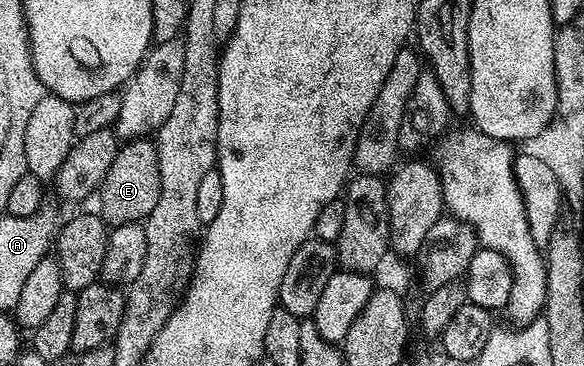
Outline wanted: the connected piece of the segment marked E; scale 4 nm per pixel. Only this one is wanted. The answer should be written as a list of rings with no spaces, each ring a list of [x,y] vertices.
[[[131,139],[120,148],[117,159],[113,159],[113,167],[109,167],[109,175],[105,175],[103,186],[99,188],[97,194],[98,212],[101,214],[108,226],[133,225],[142,223],[157,207],[157,199],[161,196],[161,171],[157,167],[156,142],[151,139]]]

